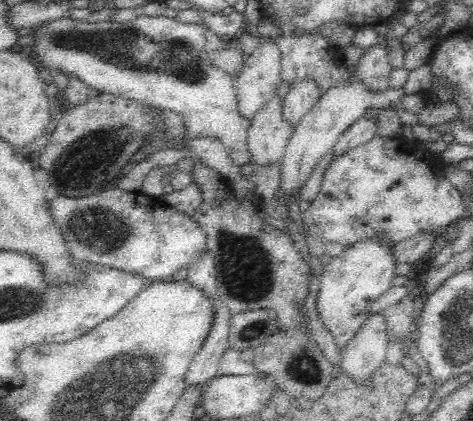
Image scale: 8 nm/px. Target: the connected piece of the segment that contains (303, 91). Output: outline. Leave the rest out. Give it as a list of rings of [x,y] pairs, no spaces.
[[[312,79],[294,83],[282,102],[282,118],[295,128],[319,97],[320,91]]]

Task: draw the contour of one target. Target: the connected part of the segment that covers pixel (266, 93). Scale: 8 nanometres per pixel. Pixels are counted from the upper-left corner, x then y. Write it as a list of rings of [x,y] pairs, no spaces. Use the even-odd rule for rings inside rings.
[[[270,39],[245,57],[243,69],[234,76],[236,108],[242,118],[251,121],[275,96],[280,84],[280,62],[280,51]]]

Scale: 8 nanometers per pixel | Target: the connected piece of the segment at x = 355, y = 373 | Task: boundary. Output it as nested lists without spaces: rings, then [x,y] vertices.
[[[370,314],[360,332],[341,350],[342,372],[355,383],[369,385],[375,370],[385,362],[387,344],[383,314]]]

